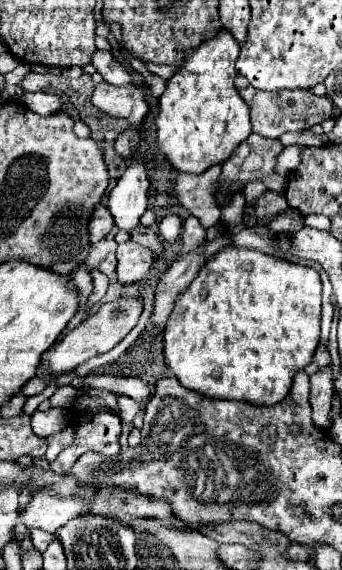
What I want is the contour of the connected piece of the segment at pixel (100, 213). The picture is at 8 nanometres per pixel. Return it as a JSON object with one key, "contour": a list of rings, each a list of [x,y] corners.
{"contour":[[[96,205],[92,211],[92,217],[88,221],[88,233],[90,233],[90,243],[98,243],[104,239],[114,227],[114,219],[110,211],[104,205]]]}

